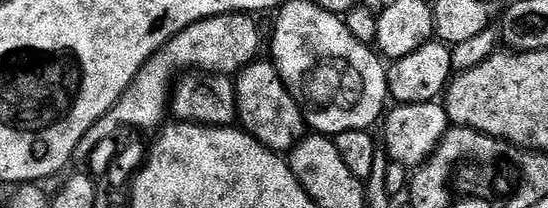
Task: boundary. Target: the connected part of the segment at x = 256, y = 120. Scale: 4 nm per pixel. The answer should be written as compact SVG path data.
M256 60L239 71L234 79L237 122L261 145L276 152L289 152L305 136L303 111L270 60Z

